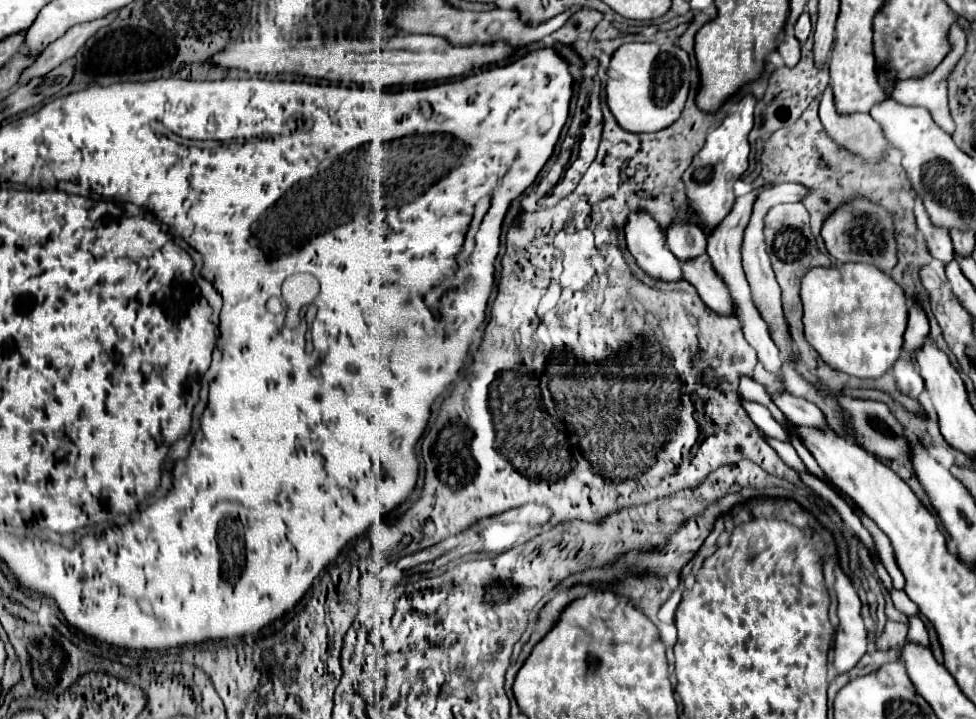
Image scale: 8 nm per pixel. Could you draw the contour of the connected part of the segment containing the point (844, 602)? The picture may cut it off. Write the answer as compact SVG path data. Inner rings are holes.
M835 566L835 596L837 596L837 636L833 648L835 674L849 672L867 650L867 630L861 620L861 602L851 580Z

